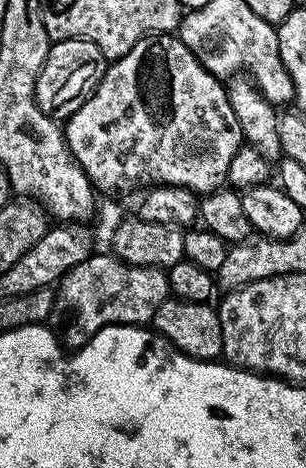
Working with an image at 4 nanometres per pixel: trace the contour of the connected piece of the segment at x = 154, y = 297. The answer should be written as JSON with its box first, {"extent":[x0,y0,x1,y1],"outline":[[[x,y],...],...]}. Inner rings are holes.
{"extent":[50,252,171,350],"outline":[[[92,252],[90,257],[86,257],[77,267],[73,267],[65,274],[63,280],[58,282],[55,289],[55,306],[51,312],[50,324],[53,332],[60,342],[68,350],[80,349],[97,331],[101,331],[110,325],[142,325],[150,326],[157,315],[157,307],[165,303],[171,292],[169,279],[166,272],[155,265],[130,265],[121,260],[120,257],[112,255],[110,252]]]}

